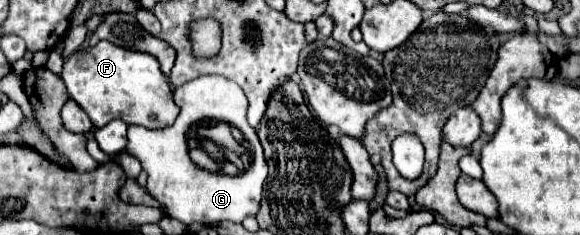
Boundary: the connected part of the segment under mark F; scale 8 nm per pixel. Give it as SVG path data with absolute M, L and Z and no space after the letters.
M107 40L71 54L63 64L61 80L65 82L65 88L73 98L69 98L61 110L63 126L69 132L85 134L93 126L101 128L115 118L145 128L167 128L175 122L179 114L179 106L173 100L169 78L161 72L157 58L145 52L115 46Z

